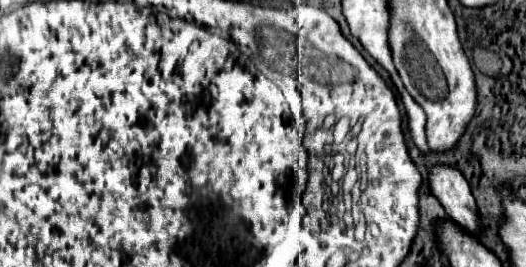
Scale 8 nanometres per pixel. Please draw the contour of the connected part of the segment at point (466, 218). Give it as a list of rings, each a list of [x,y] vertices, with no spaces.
[[[431,165],[427,179],[431,195],[439,199],[447,215],[453,221],[457,221],[463,229],[477,233],[479,231],[477,205],[465,177],[449,165]]]

